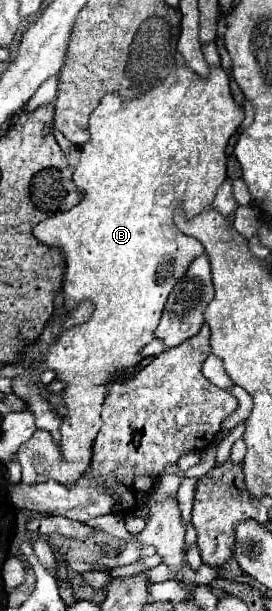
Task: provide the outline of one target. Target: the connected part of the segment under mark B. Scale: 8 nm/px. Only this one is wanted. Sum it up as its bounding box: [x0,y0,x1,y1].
[18,64,244,486]

